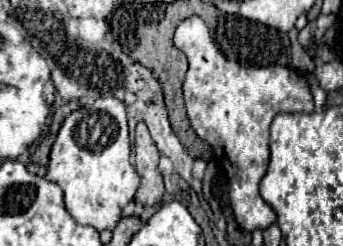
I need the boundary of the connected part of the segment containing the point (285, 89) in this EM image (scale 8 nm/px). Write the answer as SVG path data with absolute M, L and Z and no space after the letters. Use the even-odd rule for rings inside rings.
M189 16L179 22L173 42L189 58L189 70L183 80L185 108L193 130L213 150L229 178L229 202L237 224L245 230L265 230L275 222L273 208L261 198L259 182L269 164L269 126L281 112L313 112L313 96L303 74L287 66L241 66L229 62L215 42L209 28L199 16Z

